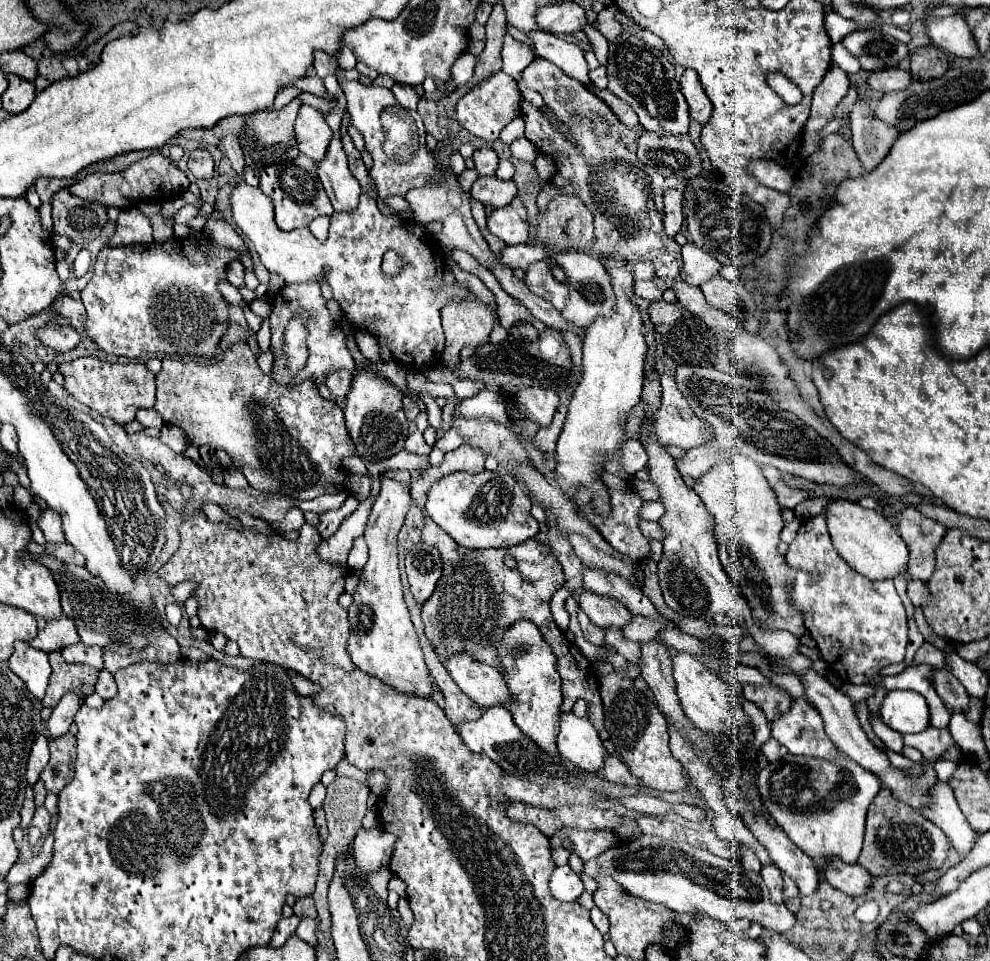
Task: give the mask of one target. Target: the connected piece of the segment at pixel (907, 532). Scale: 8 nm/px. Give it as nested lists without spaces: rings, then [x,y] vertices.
[[[906,508],[894,512],[898,534],[910,548],[908,574],[912,580],[928,580],[934,572],[934,548],[946,534],[946,528],[930,518],[920,516],[916,510]]]

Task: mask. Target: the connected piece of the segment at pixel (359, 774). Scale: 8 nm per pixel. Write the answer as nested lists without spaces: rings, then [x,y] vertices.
[[[342,759],[336,766],[336,773],[337,776],[350,777],[359,782],[367,783],[367,773],[353,766],[346,759]]]

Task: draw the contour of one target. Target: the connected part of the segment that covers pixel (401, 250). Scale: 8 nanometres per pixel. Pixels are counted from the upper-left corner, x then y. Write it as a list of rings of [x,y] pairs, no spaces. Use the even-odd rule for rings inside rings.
[[[240,182],[232,190],[230,206],[232,206],[232,216],[234,216],[236,226],[254,244],[262,264],[268,270],[272,270],[272,272],[276,270],[278,274],[284,276],[286,282],[308,282],[308,280],[320,282],[322,272],[326,272],[326,282],[330,284],[330,288],[334,292],[334,300],[340,304],[344,314],[358,328],[362,328],[370,334],[384,336],[392,356],[398,362],[406,364],[410,370],[422,370],[426,366],[432,366],[430,362],[442,354],[442,350],[444,350],[444,328],[440,324],[440,308],[452,298],[466,298],[466,296],[472,296],[472,294],[464,286],[460,286],[458,282],[452,284],[452,286],[442,282],[442,250],[440,250],[440,244],[434,240],[432,234],[428,234],[426,230],[418,228],[412,222],[404,222],[404,220],[392,218],[392,216],[382,216],[378,206],[376,206],[376,200],[370,198],[368,194],[364,194],[364,192],[360,196],[360,202],[358,202],[356,210],[332,214],[330,234],[328,234],[324,244],[318,244],[318,240],[310,234],[308,228],[298,228],[294,232],[278,230],[276,222],[274,222],[272,200],[266,198],[266,194],[262,194],[260,188],[248,186],[246,182]],[[390,248],[396,250],[406,260],[406,266],[394,278],[386,278],[382,274],[382,268],[380,268],[382,256]]]

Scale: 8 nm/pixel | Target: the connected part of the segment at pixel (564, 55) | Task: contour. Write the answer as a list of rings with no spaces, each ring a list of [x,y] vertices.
[[[530,32],[526,36],[530,38],[538,58],[546,58],[546,60],[554,62],[570,78],[582,82],[584,86],[590,86],[588,64],[584,60],[584,52],[576,44],[566,42],[562,36],[554,36],[554,34],[546,34],[546,32],[538,32],[538,34]]]

